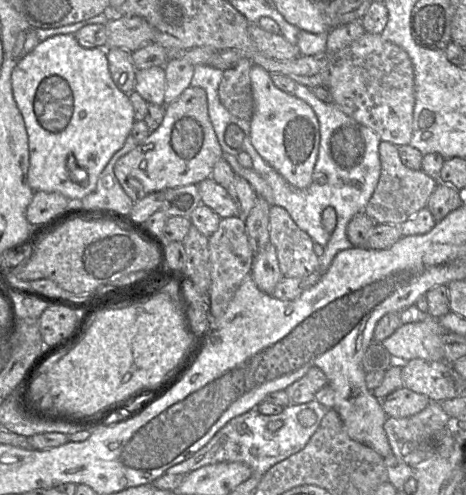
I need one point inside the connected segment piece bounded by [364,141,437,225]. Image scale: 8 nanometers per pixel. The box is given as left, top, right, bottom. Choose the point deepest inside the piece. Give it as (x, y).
(401, 192)

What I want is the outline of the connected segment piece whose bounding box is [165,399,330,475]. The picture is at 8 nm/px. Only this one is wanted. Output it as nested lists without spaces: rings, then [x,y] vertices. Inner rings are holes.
[[[315,399],[303,404],[290,403],[281,413],[275,415],[263,415],[259,413],[257,406],[254,406],[246,413],[229,420],[206,445],[186,460],[168,468],[165,474],[188,474],[209,464],[242,462],[251,468],[252,474],[264,475],[276,463],[302,450],[329,410]],[[306,409],[313,410],[316,415],[314,424],[308,427],[302,426],[298,421],[299,413]],[[272,421],[281,421],[282,426],[276,431],[270,431],[268,425]]]

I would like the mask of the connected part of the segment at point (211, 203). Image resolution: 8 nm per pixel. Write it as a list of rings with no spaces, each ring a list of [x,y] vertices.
[[[211,177],[199,182],[197,187],[201,197],[201,204],[211,208],[220,218],[239,215],[238,206],[227,190]]]

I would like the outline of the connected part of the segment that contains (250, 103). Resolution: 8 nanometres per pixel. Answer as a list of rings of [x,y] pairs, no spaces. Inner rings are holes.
[[[248,58],[240,59],[234,66],[224,70],[218,87],[222,105],[235,117],[250,121],[254,113],[254,100],[250,80],[250,70],[254,64]]]

